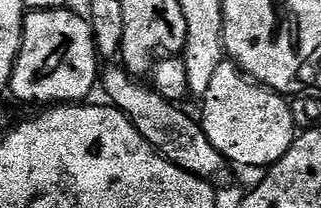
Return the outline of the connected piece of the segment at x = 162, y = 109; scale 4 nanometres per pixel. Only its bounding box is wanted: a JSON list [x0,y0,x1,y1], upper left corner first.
[101,64,225,179]

